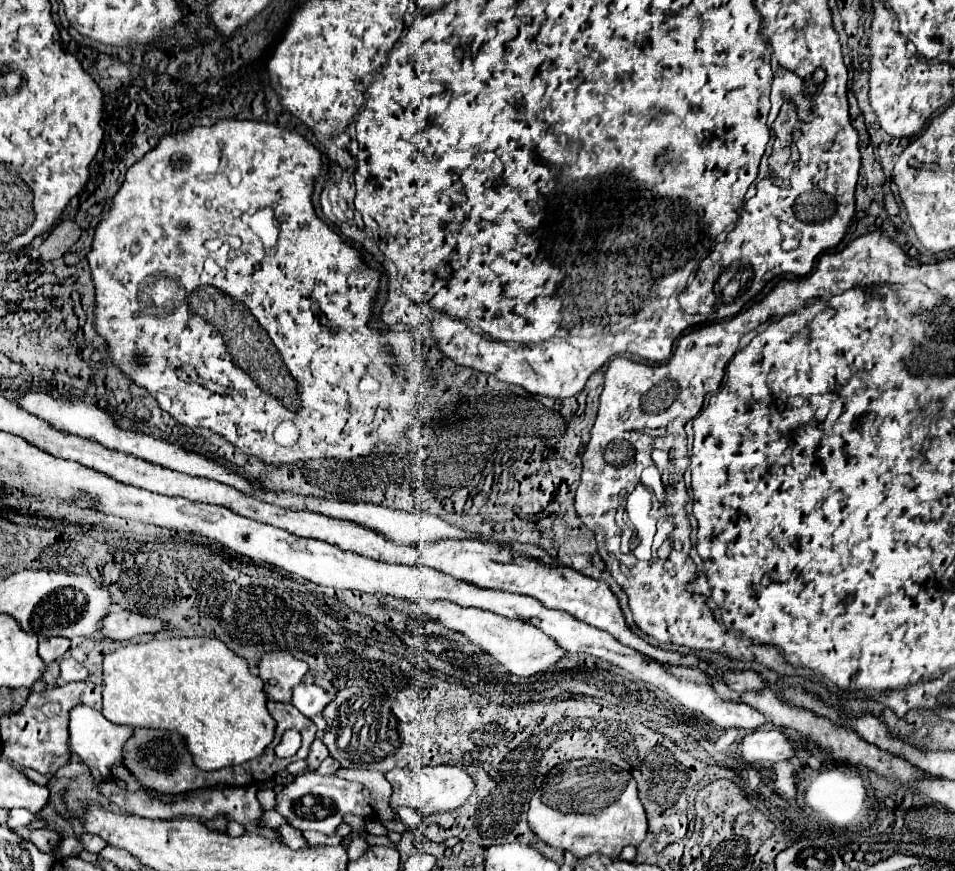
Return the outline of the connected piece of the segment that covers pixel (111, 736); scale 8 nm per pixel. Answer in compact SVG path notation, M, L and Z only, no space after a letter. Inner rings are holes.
M80 704L80 706L74 706L70 710L70 730L68 732L70 732L70 748L72 748L72 752L76 752L84 760L84 764L90 766L90 770L94 774L98 772L98 776L102 780L112 780L110 764L122 762L122 746L130 738L132 728L112 724L102 716L102 712Z

